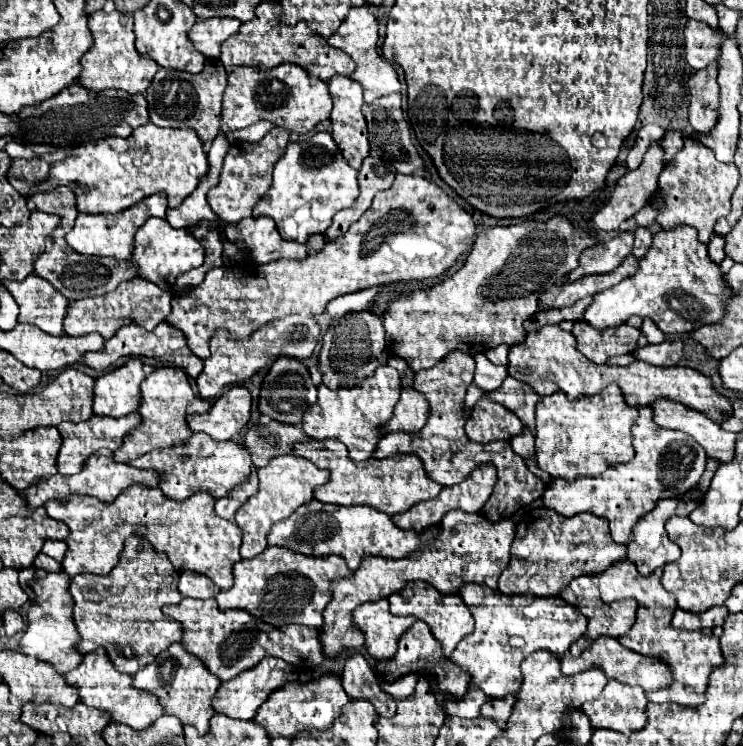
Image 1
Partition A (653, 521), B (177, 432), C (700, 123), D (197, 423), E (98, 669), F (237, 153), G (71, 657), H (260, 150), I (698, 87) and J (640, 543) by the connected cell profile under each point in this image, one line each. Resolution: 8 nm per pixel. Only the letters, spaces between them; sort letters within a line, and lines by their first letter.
A J
B
C I
D
E
F H
G

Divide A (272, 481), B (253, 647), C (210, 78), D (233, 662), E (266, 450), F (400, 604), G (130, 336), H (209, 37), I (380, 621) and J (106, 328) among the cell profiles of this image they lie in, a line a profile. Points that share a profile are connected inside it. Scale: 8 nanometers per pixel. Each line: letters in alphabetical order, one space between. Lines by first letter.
A
B D
C
E
F
G
H
I
J

